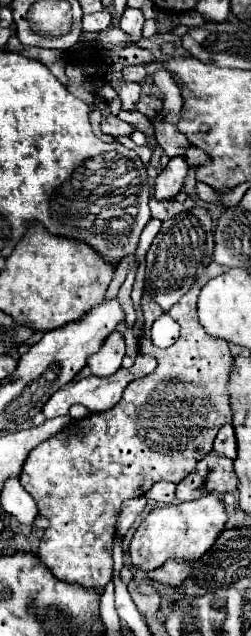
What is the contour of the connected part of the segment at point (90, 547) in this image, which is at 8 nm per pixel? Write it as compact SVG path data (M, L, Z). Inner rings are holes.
M197 278L197 284L193 284L193 288L191 288L191 290L189 290L189 292L187 292L187 294L185 294L185 296L183 296L183 298L181 298L181 300L179 300L179 302L177 302L177 304L173 304L173 308L169 308L169 310L167 310L167 312L165 312L165 310L163 310L163 308L161 308L161 306L159 306L159 304L153 304L153 300L151 300L151 298L149 298L149 296L143 296L143 298L141 298L141 306L143 306L143 316L145 316L145 324L143 324L143 336L141 336L141 340L139 340L139 352L143 352L143 354L149 354L149 356L153 356L153 358L155 358L155 360L157 360L157 368L155 368L155 372L151 372L151 374L147 374L147 376L143 376L143 378L139 378L139 380L133 380L133 382L131 382L131 384L127 384L127 388L125 388L125 392L123 392L123 398L121 398L121 400L119 400L119 402L117 402L117 406L113 406L113 408L111 408L111 410L109 410L109 412L91 412L91 414L87 414L87 416L85 416L85 418L81 418L81 420L73 420L73 424L71 424L71 422L69 422L69 424L67 424L67 426L65 426L65 428L63 428L63 430L61 430L61 432L57 432L57 434L55 434L55 436L51 436L51 438L47 438L47 440L45 440L45 442L41 442L41 444L39 444L39 446L37 446L37 448L33 448L33 450L31 450L31 452L29 452L29 456L27 456L27 460L25 460L25 464L23 464L23 472L21 472L21 476L19 476L19 480L21 480L21 486L23 486L23 488L25 488L25 490L27 490L27 492L29 492L29 494L31 494L31 496L33 496L33 500L35 500L35 502L37 502L37 506L39 506L39 512L41 512L41 516L45 516L45 518L47 518L47 520L49 520L49 522L51 522L51 528L49 528L49 530L45 530L45 534L43 534L43 538L41 538L41 554L39 554L39 558L41 558L41 560L43 560L43 562L45 562L45 564L47 564L47 568L49 568L49 570L51 570L51 572L53 572L53 574L55 574L55 576L57 576L57 578L59 578L59 580L63 580L63 582L73 582L73 584L79 584L79 586L107 586L107 584L109 584L109 580L111 580L111 576L113 576L113 556L111 556L111 554L113 554L113 540L115 540L115 532L117 532L117 528L115 528L115 524L117 524L117 516L119 516L119 514L121 514L121 506L123 506L123 502L125 502L125 500L129 500L129 498L137 498L137 496L143 496L143 494L145 494L145 492L149 492L149 490L151 490L151 486L153 486L153 484L157 484L157 482L161 482L161 480L165 480L165 482L173 482L173 484L179 484L179 482L181 482L181 480L183 480L183 478L185 478L185 476L187 476L187 474L189 474L189 472L193 472L193 468L195 468L195 464L197 464L197 462L199 462L199 460L201 460L201 458L205 458L205 456L207 456L207 454L209 454L209 452L211 452L211 448L213 448L213 440L215 440L215 436L217 436L217 432L219 432L219 428L221 428L221 426L225 426L225 424L231 424L231 410L229 410L229 392L227 392L227 382L229 382L229 374L231 374L231 366L233 366L233 356L231 356L231 352L229 352L229 344L227 344L227 342L223 342L223 340L215 340L215 338L211 338L211 336L209 336L209 334L207 334L207 332L203 332L203 326L201 326L201 324L199 324L199 318L197 318L197 296L199 296L199 290L201 290L201 288L203 288L203 284L205 284L205 282L201 282L201 278ZM163 312L165 312L165 314L169 314L169 316L171 316L171 318L173 318L173 320L177 320L177 322L181 322L181 336L179 336L179 342L175 342L175 344L173 344L173 346L171 346L171 348L167 348L167 350L163 350L163 348L157 348L157 346L153 346L153 342L151 342L151 324L153 324L153 322L155 322L155 320L157 320L157 318L159 318L159 316L161 316L161 314L163 314Z

